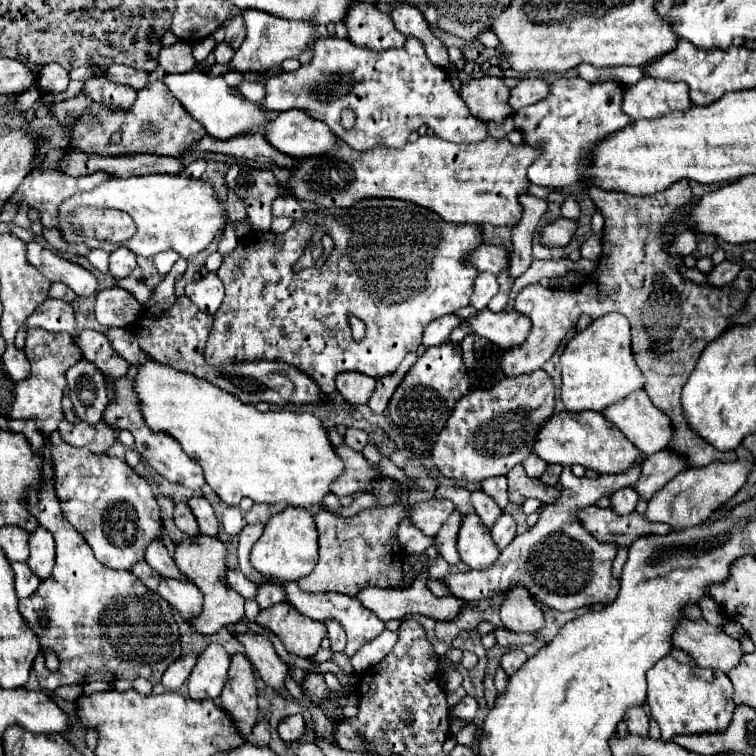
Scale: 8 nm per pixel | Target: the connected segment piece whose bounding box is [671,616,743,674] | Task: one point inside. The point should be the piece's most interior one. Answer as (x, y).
(710, 647)

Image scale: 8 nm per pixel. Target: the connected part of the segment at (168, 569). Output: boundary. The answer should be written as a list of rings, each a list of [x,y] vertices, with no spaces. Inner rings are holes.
[[[161,538],[155,540],[151,546],[147,546],[147,552],[145,552],[145,562],[155,568],[161,576],[171,576],[171,578],[179,578],[179,580],[185,580],[185,576],[177,570],[175,562],[171,560],[167,548],[163,546]]]

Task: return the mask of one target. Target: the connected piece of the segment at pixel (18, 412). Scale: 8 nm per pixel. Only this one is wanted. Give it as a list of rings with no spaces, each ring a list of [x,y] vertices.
[[[31,328],[25,344],[25,354],[31,362],[31,374],[27,380],[17,382],[15,386],[15,402],[11,412],[7,414],[9,420],[17,418],[31,418],[37,422],[37,428],[43,432],[45,438],[51,436],[59,428],[59,422],[63,420],[63,408],[61,398],[65,390],[65,372],[71,368],[77,360],[81,360],[79,348],[75,348],[73,338],[69,334],[51,334],[43,328]]]

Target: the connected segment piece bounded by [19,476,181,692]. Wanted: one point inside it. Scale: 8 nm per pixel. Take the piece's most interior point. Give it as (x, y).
(105, 625)

